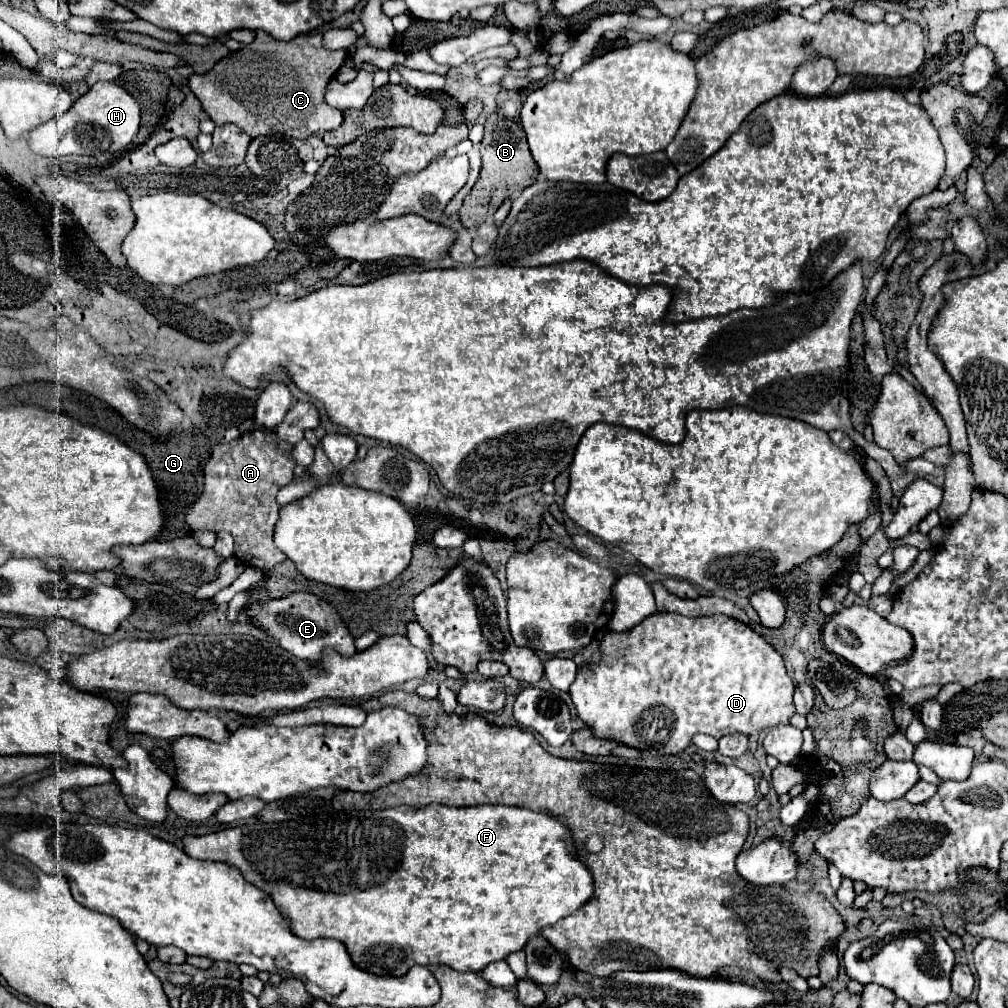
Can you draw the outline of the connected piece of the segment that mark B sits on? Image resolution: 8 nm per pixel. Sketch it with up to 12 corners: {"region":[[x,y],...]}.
{"region":[[518,90],[486,118],[480,178],[458,216],[478,228],[538,180]]}

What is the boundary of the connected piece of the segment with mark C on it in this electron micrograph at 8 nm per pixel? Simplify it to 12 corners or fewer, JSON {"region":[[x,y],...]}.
{"region":[[322,34],[256,40],[192,74],[216,126],[310,138],[342,124]]}

